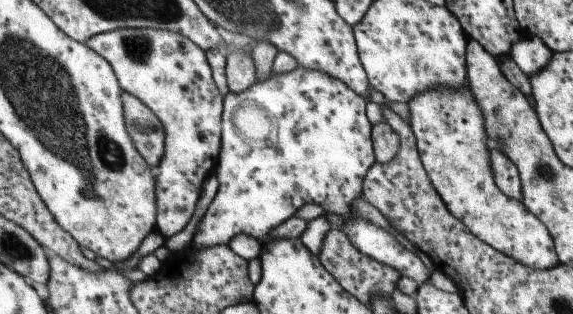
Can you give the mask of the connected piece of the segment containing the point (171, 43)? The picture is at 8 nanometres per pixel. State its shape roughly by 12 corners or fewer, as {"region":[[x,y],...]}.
{"region":[[162,29],[86,46],[162,122],[158,231],[180,234],[219,165],[205,50]]}

